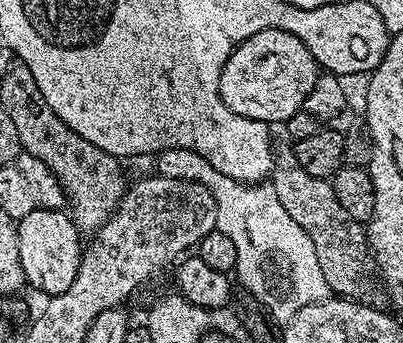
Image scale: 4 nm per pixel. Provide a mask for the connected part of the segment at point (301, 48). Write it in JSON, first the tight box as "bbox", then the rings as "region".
{"bbox":[219,29,320,125],"region":[[[265,29],[261,33],[253,33],[253,37],[236,47],[229,61],[225,61],[219,86],[221,101],[225,101],[225,105],[233,113],[241,113],[241,117],[249,117],[253,121],[261,121],[268,125],[283,125],[289,117],[293,117],[293,113],[303,110],[305,97],[309,97],[320,74],[319,64],[315,62],[313,53],[309,53],[301,37],[293,37],[293,33],[281,29]]]}

